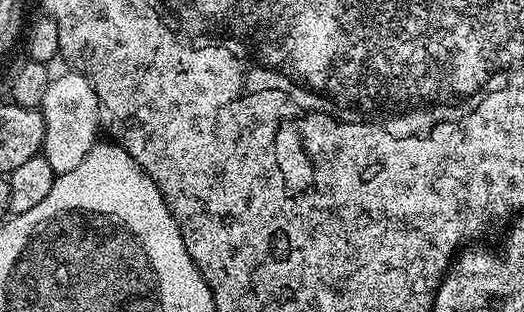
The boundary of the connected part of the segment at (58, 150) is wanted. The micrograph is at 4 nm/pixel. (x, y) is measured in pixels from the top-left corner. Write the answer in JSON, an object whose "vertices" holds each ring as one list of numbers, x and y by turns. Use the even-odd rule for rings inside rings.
{"vertices":[[67,72,60,74,49,81,46,96,39,109,44,111,46,136,44,137,44,159,50,163,57,174,71,172,82,164,86,152,95,146,98,135,101,133,100,124,100,97,94,92,90,80,84,74]]}

